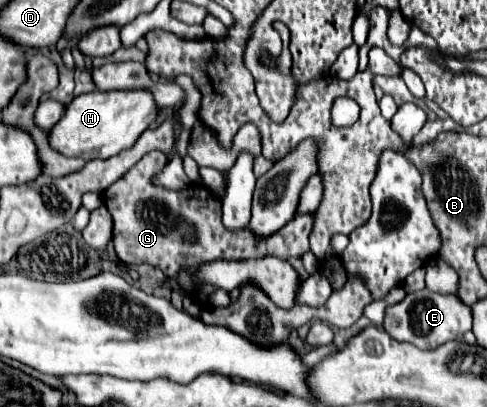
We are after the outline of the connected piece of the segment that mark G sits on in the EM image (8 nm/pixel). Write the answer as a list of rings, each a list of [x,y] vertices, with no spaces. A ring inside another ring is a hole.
[[[159,151],[147,153],[133,169],[129,169],[119,181],[115,181],[109,189],[105,189],[105,207],[113,217],[113,249],[117,257],[127,265],[141,265],[149,263],[159,267],[167,277],[177,277],[181,269],[197,269],[197,265],[215,261],[215,259],[227,259],[227,261],[243,261],[243,259],[261,259],[261,257],[303,257],[309,249],[309,233],[313,229],[313,213],[297,213],[291,223],[281,227],[273,237],[253,237],[249,227],[241,229],[241,233],[229,233],[221,221],[221,201],[199,183],[191,183],[183,187],[183,191],[171,191],[165,187],[153,185],[153,177],[163,171],[165,167],[165,155]],[[189,233],[197,233],[197,241],[185,241]]]

